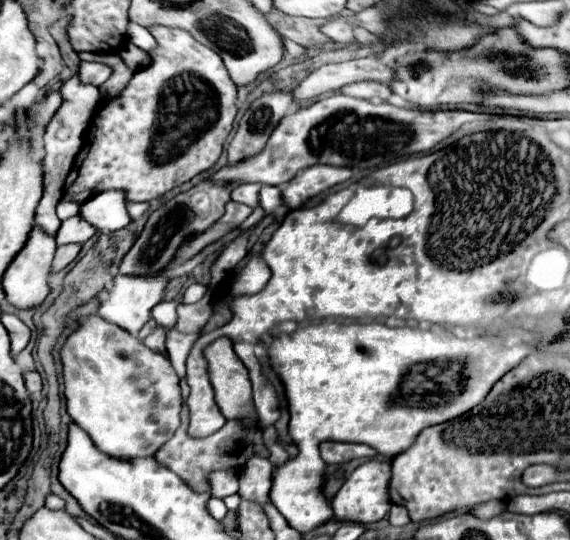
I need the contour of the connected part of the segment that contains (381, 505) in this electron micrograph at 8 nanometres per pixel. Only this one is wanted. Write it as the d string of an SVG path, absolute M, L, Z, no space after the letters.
M376 460L364 462L346 478L344 486L332 500L334 516L340 522L358 522L358 524L376 522L380 518L384 518L392 506L390 498L388 498L388 482L390 482L390 464L388 462L376 462Z

